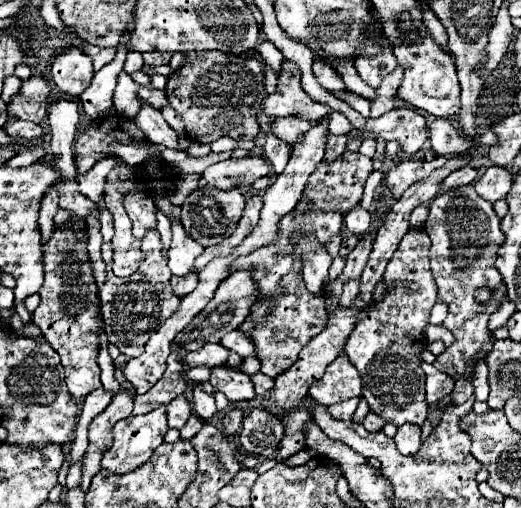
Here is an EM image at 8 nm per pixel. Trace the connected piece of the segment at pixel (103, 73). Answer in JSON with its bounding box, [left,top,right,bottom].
[81,20,135,120]

